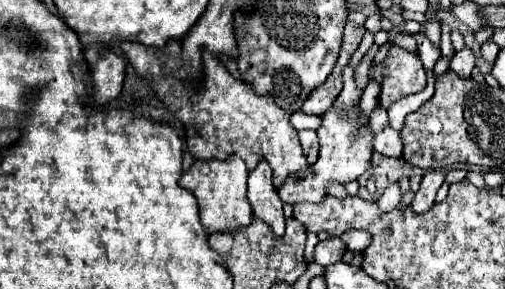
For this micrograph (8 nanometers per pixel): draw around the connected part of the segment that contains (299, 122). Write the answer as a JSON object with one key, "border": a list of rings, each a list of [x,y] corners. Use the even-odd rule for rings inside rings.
{"border":[[[296,111],[296,113],[292,113],[290,123],[298,131],[316,129],[316,127],[320,127],[320,115],[310,115],[310,113],[304,113],[304,111]]]}

